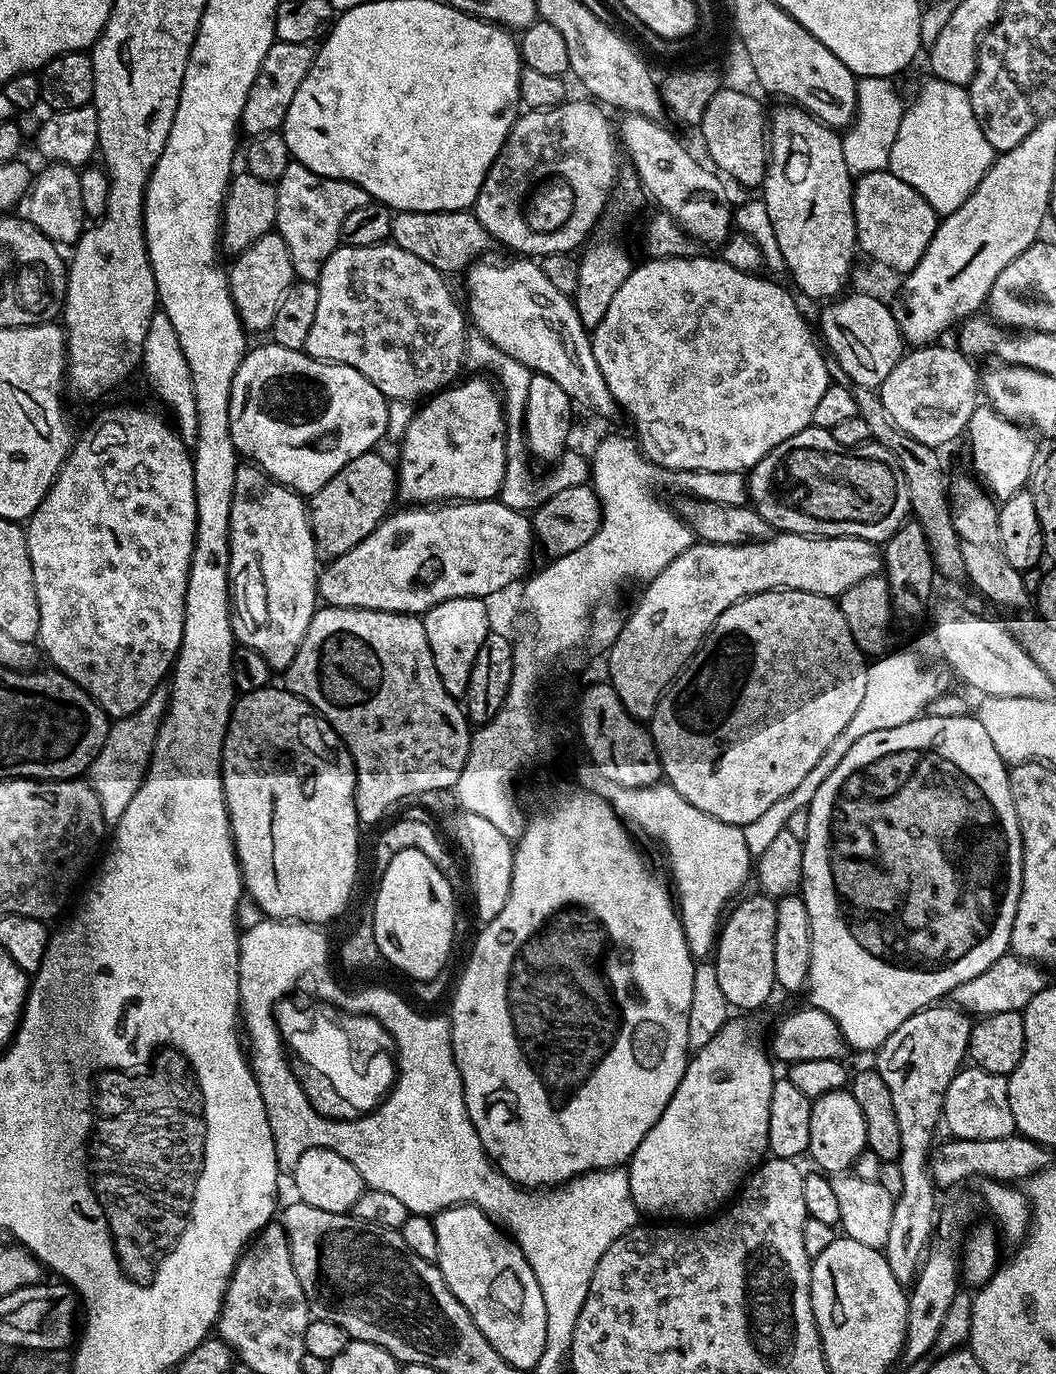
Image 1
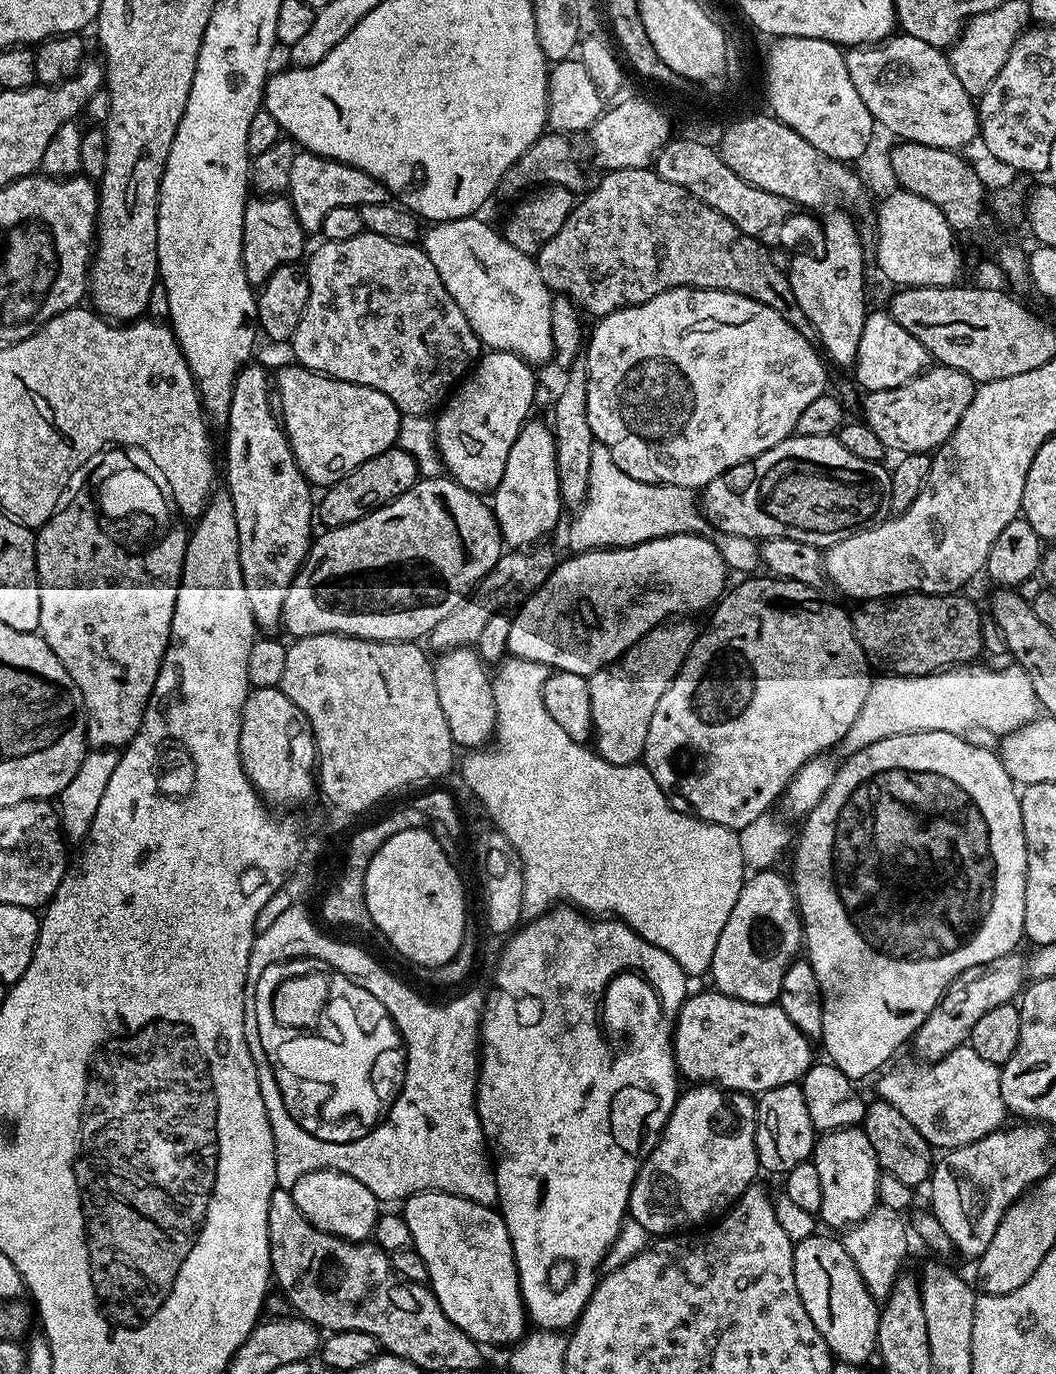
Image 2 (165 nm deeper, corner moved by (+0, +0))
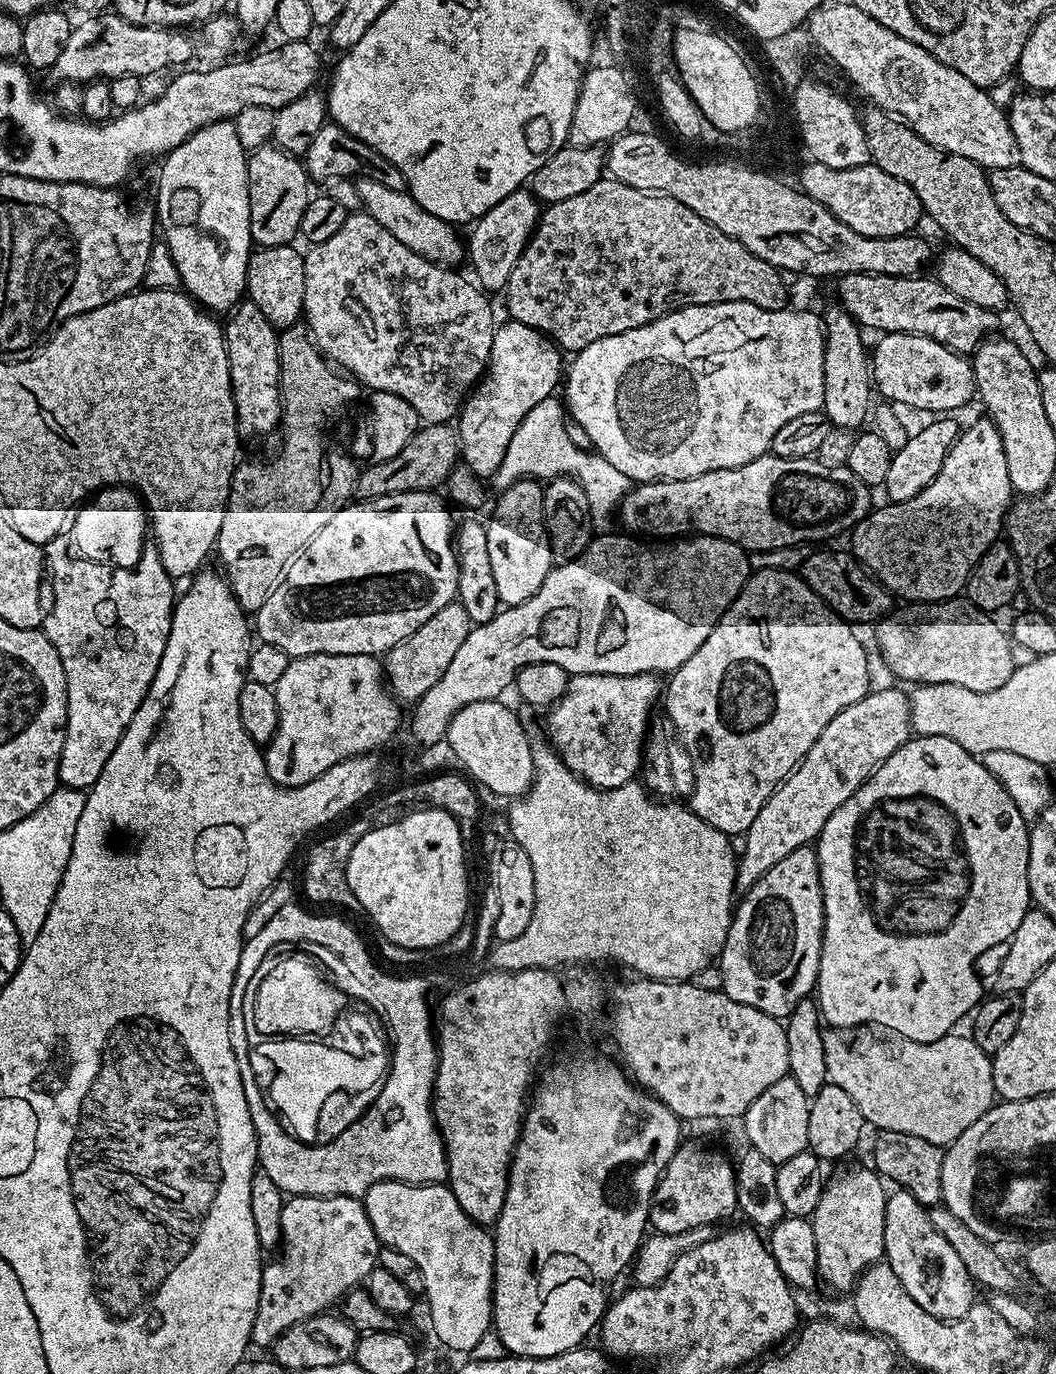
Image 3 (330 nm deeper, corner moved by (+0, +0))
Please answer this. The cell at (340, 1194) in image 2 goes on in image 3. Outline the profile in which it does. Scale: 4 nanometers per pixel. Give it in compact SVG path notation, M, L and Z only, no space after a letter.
M288 1196L284 1201L280 1223L280 1260L263 1265L260 1274L260 1297L252 1327L251 1343L267 1349L290 1326L311 1316L327 1313L332 1303L343 1301L353 1288L367 1281L370 1270L378 1267L380 1239L370 1226L363 1199L355 1196Z

